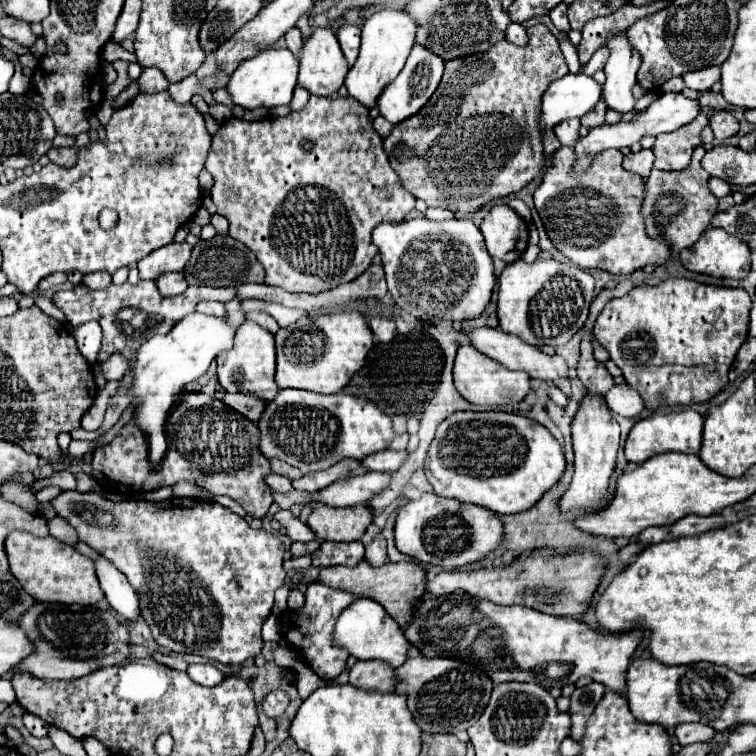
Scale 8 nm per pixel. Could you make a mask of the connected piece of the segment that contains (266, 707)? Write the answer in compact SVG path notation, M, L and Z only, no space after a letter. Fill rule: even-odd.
M281 689L281 691L271 691L265 699L263 699L263 711L269 715L269 717L279 717L289 705L289 695Z

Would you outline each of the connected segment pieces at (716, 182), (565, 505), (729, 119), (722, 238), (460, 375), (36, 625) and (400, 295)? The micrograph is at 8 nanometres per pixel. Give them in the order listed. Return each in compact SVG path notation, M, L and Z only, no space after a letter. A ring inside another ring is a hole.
M711 177L709 179L708 187L715 197L723 197L723 195L731 193L731 191L729 191L729 185L727 185L727 182L721 181L721 179L716 177Z
M585 393L585 399L581 401L579 411L573 417L571 431L573 431L573 451L575 451L575 473L569 489L563 493L559 501L559 507L561 511L573 511L573 509L601 511L603 507L607 507L605 493L617 461L619 423L613 419L603 397Z
M719 111L709 117L709 127L717 141L733 137L739 131L739 121L729 111Z
M709 227L697 243L691 247L683 249L679 253L679 259L685 269L695 271L695 273L705 273L713 277L733 277L733 279L743 279L751 271L751 259L749 259L749 247L741 243L737 237L729 235L727 231L721 231L719 227Z
M461 345L455 357L453 367L453 379L457 391L469 401L477 405L515 405L525 399L525 395L531 391L531 379L523 371L511 371L503 367L501 363L489 359L487 355L479 353L471 345Z
M35 603L21 619L19 627L33 643L33 653L27 655L11 673L29 673L37 679L79 679L101 667L123 663L127 657L129 633L123 623L109 615L99 605L61 605Z
M415 217L401 223L381 223L373 229L373 243L379 247L379 253L383 257L383 269L393 301L415 319L433 325L441 321L465 321L479 317L487 307L495 287L493 261L487 253L481 231L473 221L465 219L427 221L425 217Z

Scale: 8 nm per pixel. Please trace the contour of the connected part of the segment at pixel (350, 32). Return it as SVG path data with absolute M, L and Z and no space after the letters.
M341 25L337 29L337 39L341 43L341 51L349 67L355 63L357 53L359 53L359 35L361 35L361 29L357 25Z

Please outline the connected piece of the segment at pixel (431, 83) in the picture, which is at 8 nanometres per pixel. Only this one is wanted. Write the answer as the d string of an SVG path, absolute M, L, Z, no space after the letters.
M415 45L411 49L411 55L409 55L405 67L397 75L397 79L393 83L389 83L389 87L385 87L385 91L381 91L381 95L377 99L379 113L393 125L415 115L429 101L433 91L437 89L441 75L443 75L443 61L439 59L439 55L433 55L433 51L429 51L427 47Z

